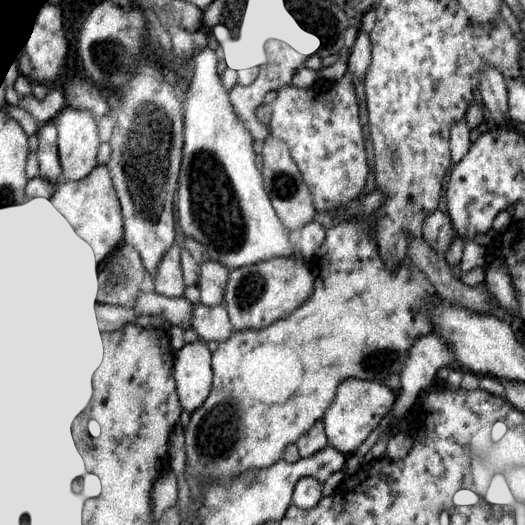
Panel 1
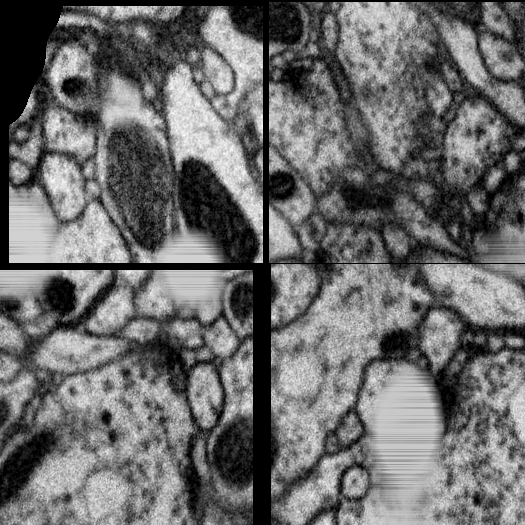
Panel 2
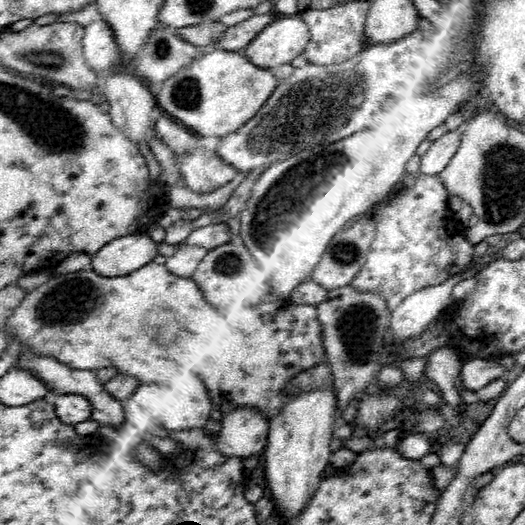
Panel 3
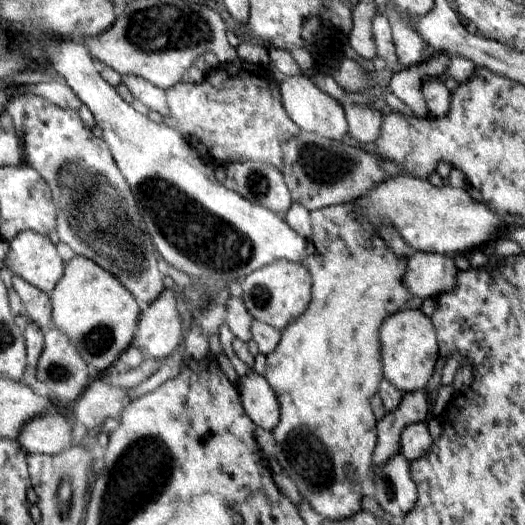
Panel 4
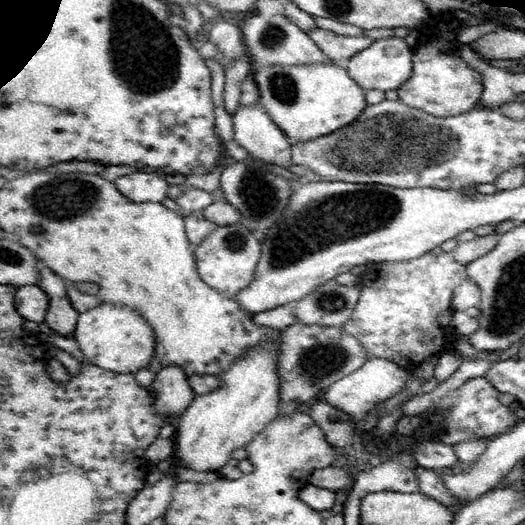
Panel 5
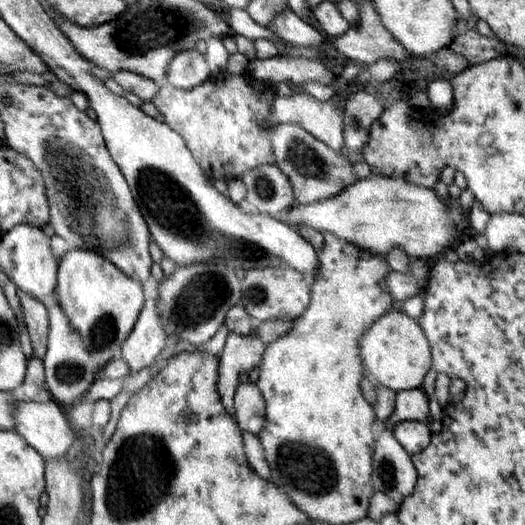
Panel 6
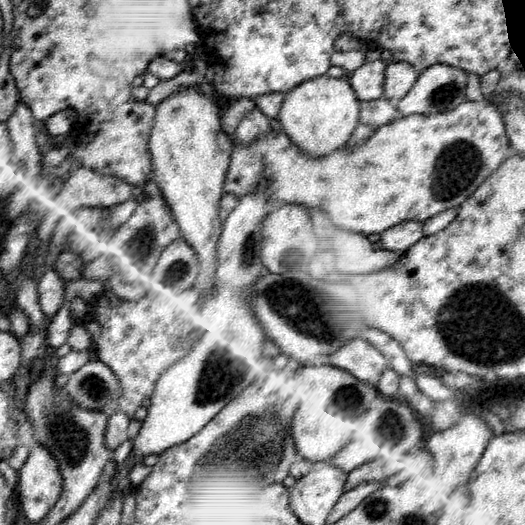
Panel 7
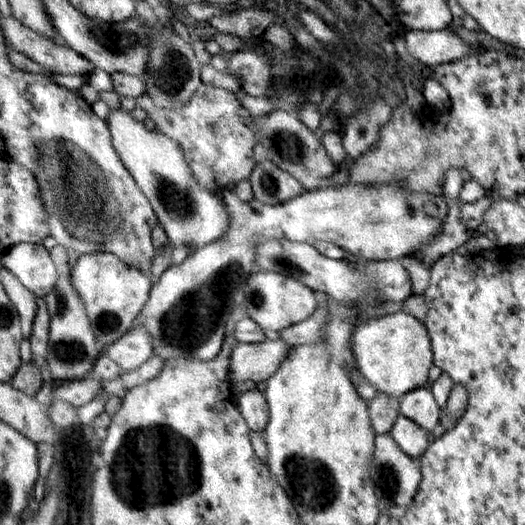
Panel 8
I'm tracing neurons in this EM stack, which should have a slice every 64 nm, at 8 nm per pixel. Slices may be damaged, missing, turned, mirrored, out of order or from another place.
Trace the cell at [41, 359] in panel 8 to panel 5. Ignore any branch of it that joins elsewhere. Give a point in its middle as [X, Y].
[338, 48]

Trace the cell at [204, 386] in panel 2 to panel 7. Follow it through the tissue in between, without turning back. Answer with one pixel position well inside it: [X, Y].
[399, 237]

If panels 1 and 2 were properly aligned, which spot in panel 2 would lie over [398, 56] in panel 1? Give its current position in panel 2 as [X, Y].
[365, 37]

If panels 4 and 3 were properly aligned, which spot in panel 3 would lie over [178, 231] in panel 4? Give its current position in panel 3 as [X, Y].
[296, 184]

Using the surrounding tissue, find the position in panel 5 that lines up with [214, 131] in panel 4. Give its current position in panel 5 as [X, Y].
[400, 289]

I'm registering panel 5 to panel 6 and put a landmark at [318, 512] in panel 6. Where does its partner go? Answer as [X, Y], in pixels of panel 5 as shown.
[16, 182]

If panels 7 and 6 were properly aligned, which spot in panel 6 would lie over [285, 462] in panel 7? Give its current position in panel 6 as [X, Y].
[66, 231]

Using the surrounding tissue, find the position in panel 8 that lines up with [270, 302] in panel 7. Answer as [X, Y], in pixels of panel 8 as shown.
[219, 272]

